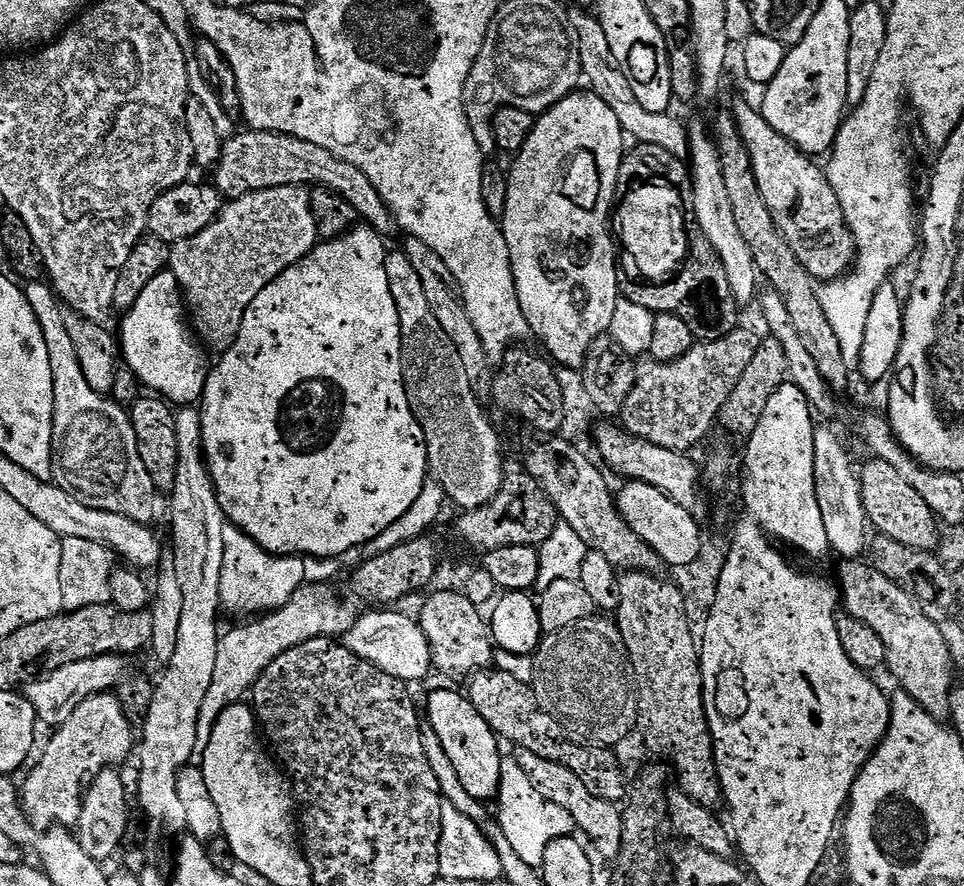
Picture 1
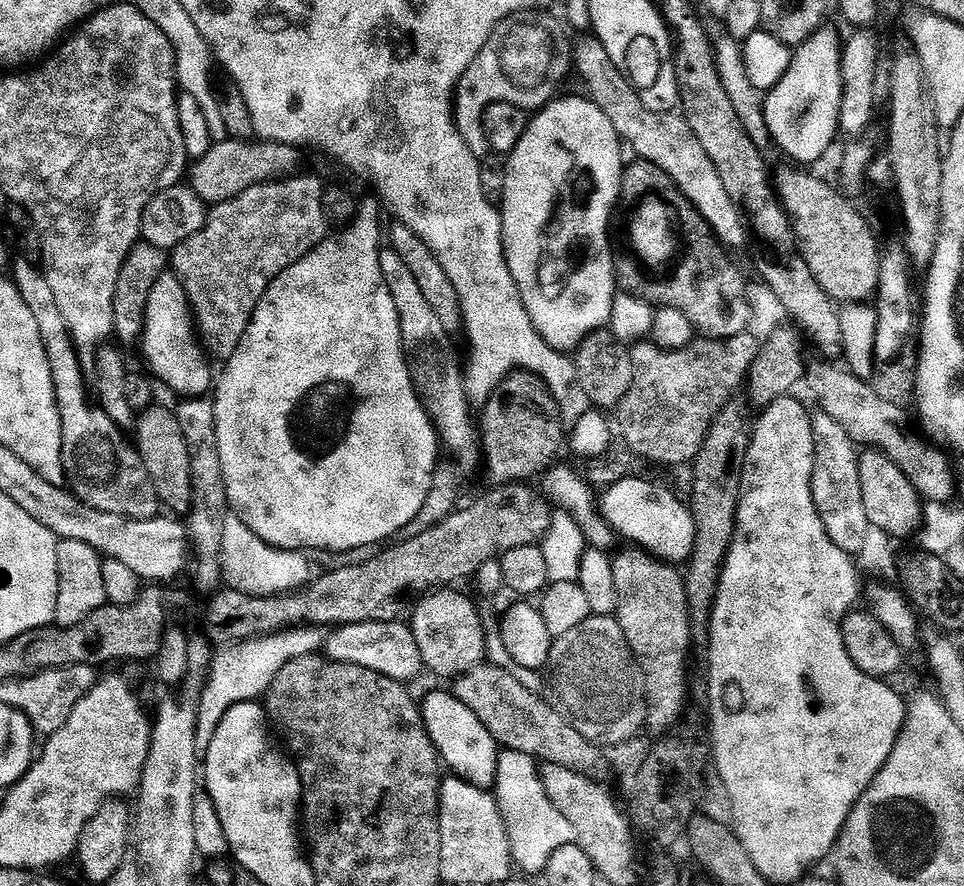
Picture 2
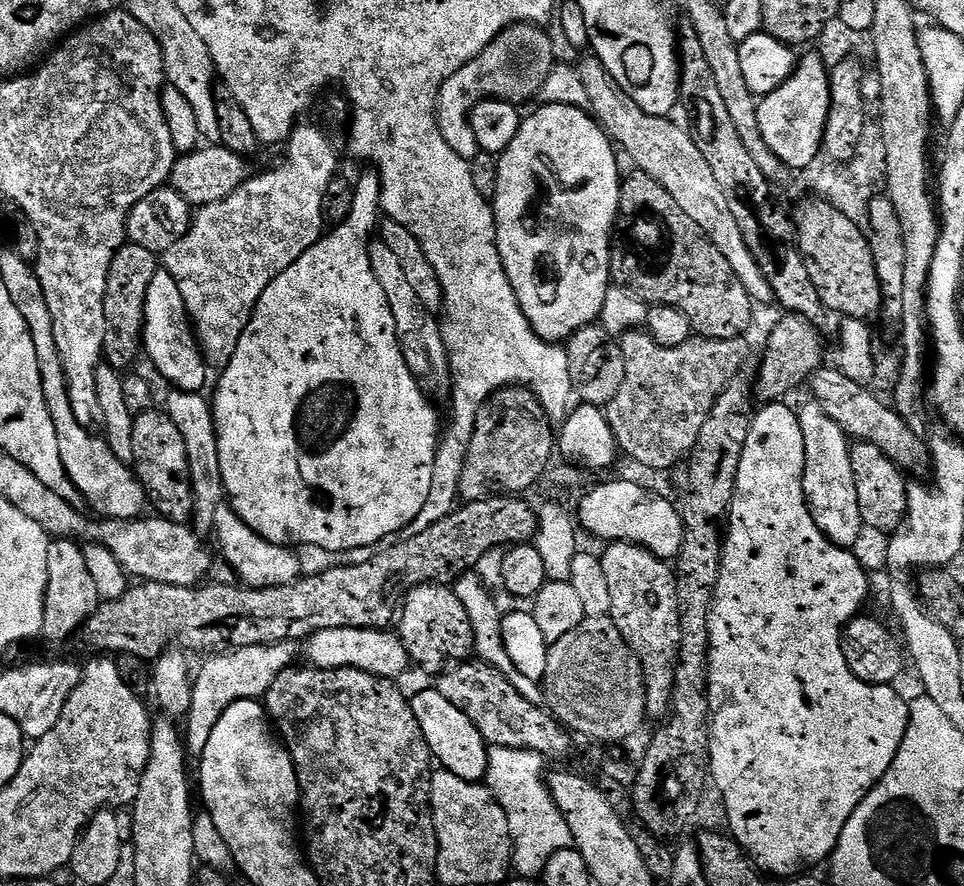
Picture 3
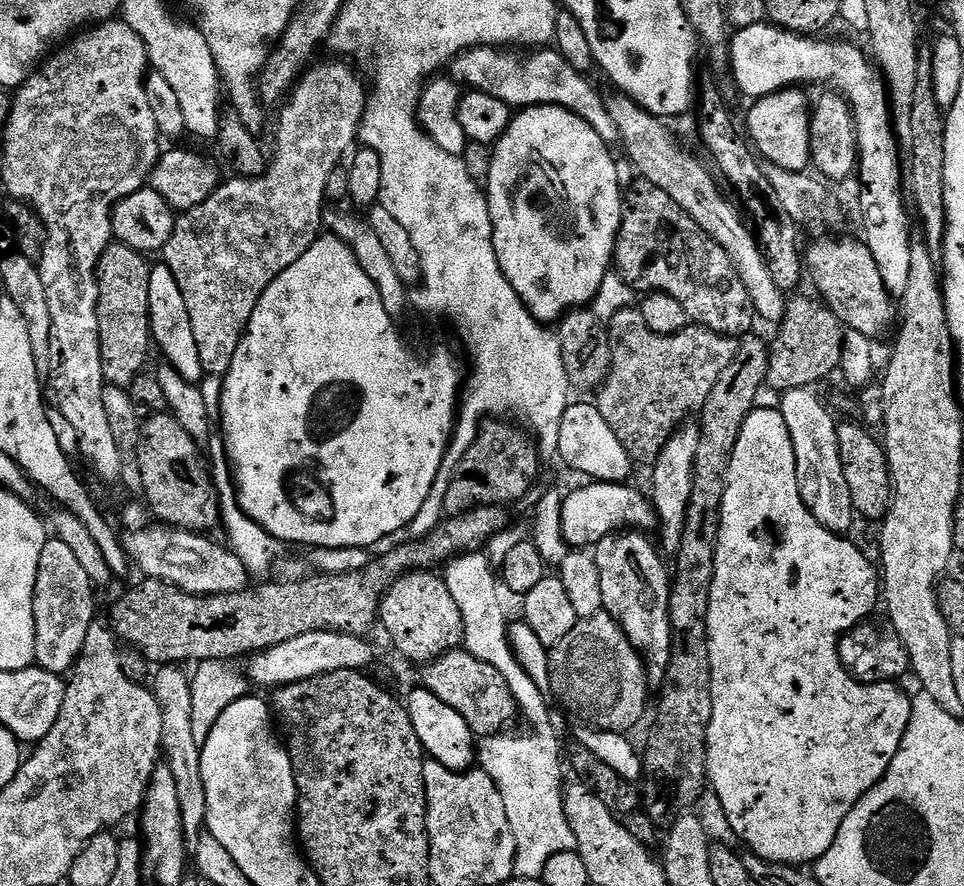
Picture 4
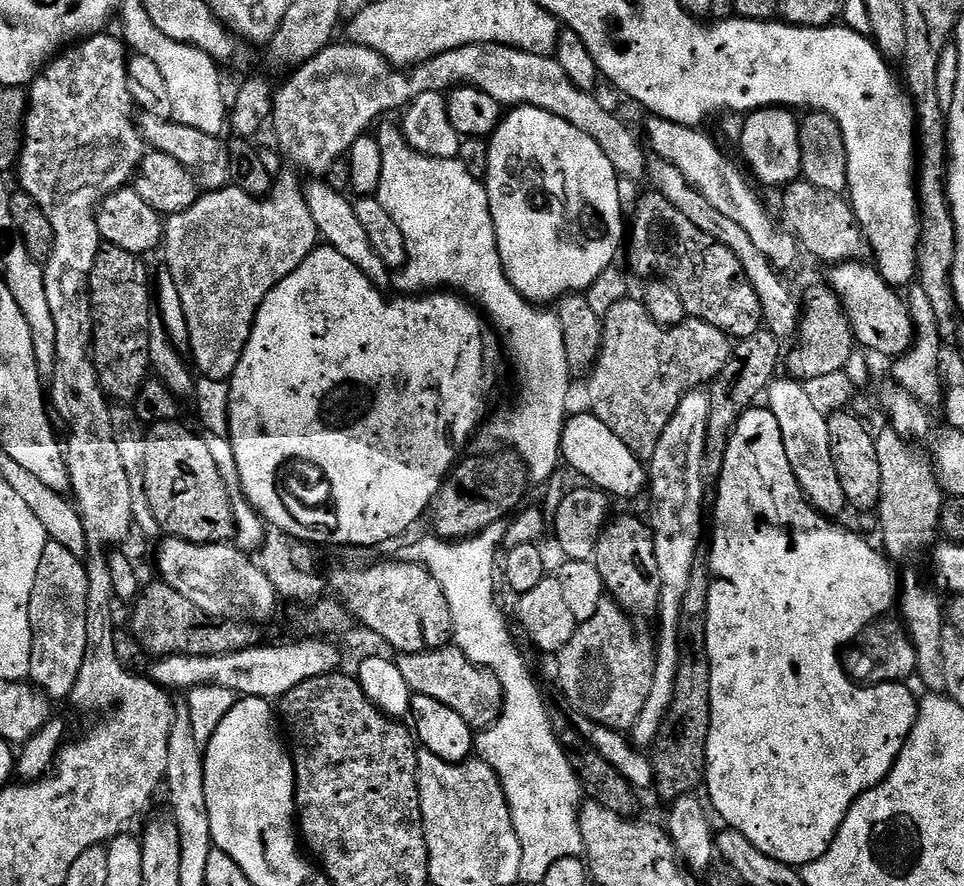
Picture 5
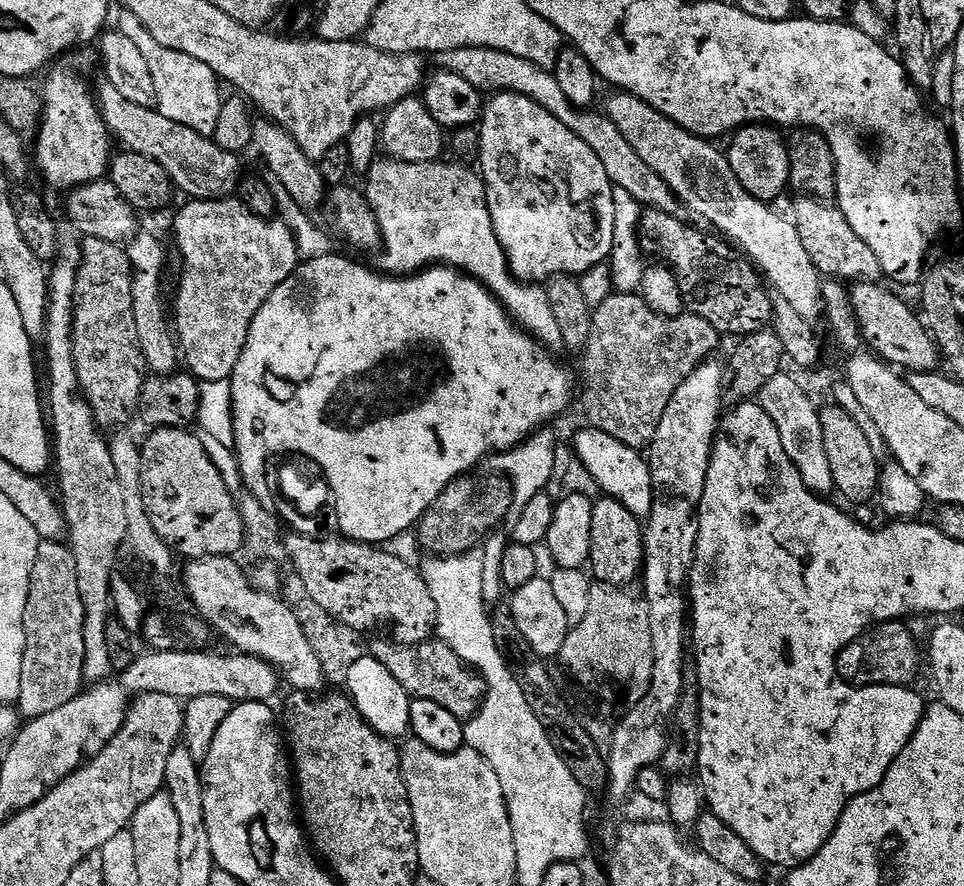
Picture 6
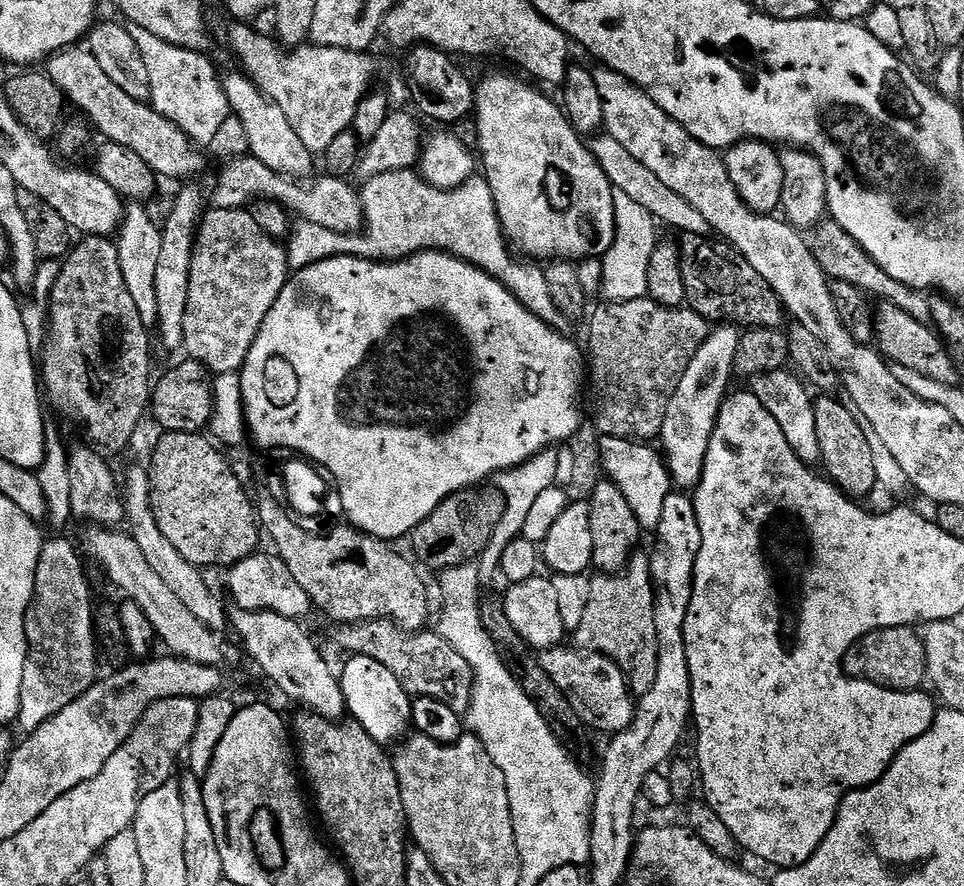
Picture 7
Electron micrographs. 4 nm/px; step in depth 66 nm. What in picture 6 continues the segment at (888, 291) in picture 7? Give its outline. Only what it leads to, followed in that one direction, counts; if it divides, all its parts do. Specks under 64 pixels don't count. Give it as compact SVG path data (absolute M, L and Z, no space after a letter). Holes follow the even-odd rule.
M800 198L796 204L794 223L798 238L802 238L802 247L810 254L810 262L819 270L821 277L841 282L880 282L885 279L882 266L874 250L854 234L846 214L835 203L815 198Z

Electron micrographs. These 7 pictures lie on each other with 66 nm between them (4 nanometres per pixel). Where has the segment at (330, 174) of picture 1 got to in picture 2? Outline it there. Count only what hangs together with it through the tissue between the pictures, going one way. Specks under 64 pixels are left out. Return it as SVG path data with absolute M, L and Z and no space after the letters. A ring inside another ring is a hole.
M226 139L195 161L188 172L190 187L209 206L236 200L243 192L259 184L271 184L289 179L301 171L301 149L295 144L276 144L273 140Z

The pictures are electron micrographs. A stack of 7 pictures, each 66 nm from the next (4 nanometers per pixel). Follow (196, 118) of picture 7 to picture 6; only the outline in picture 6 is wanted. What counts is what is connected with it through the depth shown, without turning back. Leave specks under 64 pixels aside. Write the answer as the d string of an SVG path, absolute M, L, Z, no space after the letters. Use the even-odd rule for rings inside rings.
M156 46L149 47L147 54L148 59L154 62L155 71L158 73L156 104L160 112L167 118L192 127L195 131L211 133L218 122L218 114L222 107L222 99L220 100L222 84L214 70L210 70L206 62L190 58L190 54L161 51Z

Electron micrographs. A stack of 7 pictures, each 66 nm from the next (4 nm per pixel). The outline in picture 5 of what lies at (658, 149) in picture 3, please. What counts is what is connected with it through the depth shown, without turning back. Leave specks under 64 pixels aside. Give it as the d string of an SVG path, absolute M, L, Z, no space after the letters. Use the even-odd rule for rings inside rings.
M659 158L649 159L646 176L649 181L652 179L651 185L655 191L663 194L674 206L678 206L678 210L682 210L682 214L686 214L686 218L690 218L690 222L698 226L698 230L722 242L722 246L726 246L726 250L730 250L736 255L738 262L742 262L742 270L746 270L746 278L750 278L750 286L754 286L754 294L758 294L758 302L762 302L763 327L781 342L787 342L791 336L793 339L800 330L801 301L797 296L795 298L791 290L784 285L784 280L780 277L783 275L770 262L770 258L766 258L766 254L762 254L762 250L754 246L750 234L746 234L746 230L742 230L738 222L730 222L726 214L718 214L718 210L714 210L714 206L710 206L710 202L706 202L706 198L702 198L702 194L697 192L682 172L670 162Z

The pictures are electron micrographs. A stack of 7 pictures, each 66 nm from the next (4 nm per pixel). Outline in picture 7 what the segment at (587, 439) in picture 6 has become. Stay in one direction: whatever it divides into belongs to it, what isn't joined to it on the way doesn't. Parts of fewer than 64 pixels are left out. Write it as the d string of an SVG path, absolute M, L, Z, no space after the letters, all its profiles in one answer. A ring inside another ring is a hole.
M603 437L599 441L600 462L607 479L613 480L622 490L626 502L630 502L630 510L638 518L641 529L652 530L660 518L665 496L670 492L670 477L661 453L655 447L644 442L633 442L622 438Z

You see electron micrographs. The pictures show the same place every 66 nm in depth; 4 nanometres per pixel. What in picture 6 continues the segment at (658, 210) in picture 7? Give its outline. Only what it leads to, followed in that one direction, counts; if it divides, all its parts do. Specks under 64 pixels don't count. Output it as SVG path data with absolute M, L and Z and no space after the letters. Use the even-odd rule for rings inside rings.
M482 46L442 52L439 53L438 60L441 69L466 78L466 82L470 82L470 86L474 86L482 94L513 92L530 98L538 106L554 114L554 118L558 118L570 131L578 134L578 138L582 138L582 142L586 142L586 146L590 146L590 150L598 154L598 160L602 162L613 185L628 191L644 208L657 208L671 216L681 215L680 198L668 189L666 182L662 182L658 174L654 174L654 170L650 170L650 166L646 166L646 162L642 162L642 158L638 158L638 150L634 150L634 146L626 142L622 130L614 126L614 122L607 114L600 113L599 116L594 112L595 110L581 110L572 105L565 91L558 84L558 78L549 69L539 68L532 60L518 58L509 52Z

